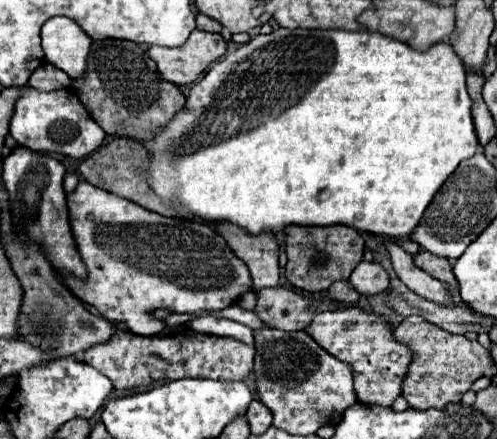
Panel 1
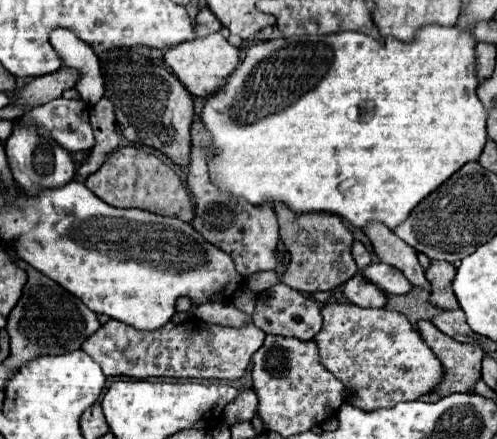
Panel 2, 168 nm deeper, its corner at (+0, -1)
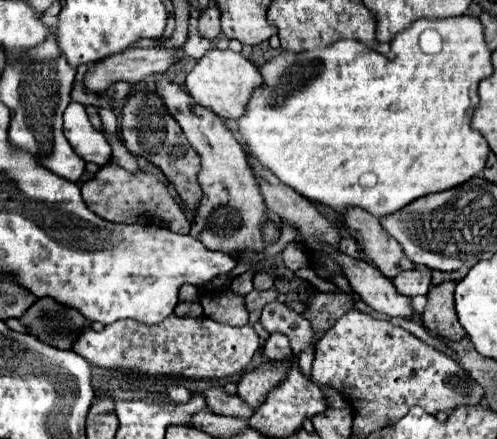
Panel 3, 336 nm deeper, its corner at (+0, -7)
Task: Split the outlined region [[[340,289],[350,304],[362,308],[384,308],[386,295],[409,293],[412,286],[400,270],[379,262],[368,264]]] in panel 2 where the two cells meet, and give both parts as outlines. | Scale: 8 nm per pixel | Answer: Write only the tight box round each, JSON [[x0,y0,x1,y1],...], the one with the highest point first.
[[359,262,412,295],[340,273,386,308]]

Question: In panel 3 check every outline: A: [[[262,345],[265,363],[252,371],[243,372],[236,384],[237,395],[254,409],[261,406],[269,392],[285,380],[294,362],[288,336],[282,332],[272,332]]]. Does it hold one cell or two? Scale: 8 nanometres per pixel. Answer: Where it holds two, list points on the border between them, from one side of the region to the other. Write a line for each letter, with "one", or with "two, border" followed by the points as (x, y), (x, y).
A: two, border (292, 358), (285, 358), (274, 362), (270, 360), (265, 361)

